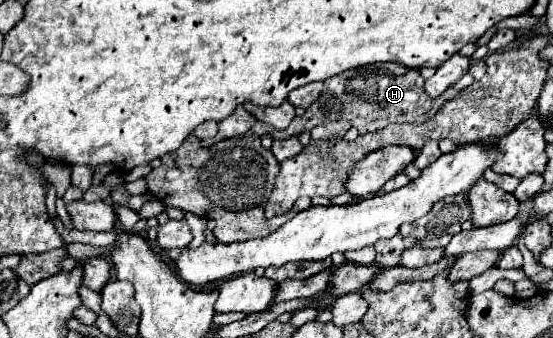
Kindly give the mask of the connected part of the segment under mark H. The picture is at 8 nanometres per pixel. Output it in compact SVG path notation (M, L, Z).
M378 62L378 64L368 64L368 66L346 70L338 76L324 80L324 90L322 90L320 98L306 108L304 116L296 116L288 128L274 130L272 126L266 126L264 122L256 122L252 126L252 132L258 136L270 134L272 138L280 140L280 138L298 136L300 132L312 130L318 124L328 124L328 122L336 122L336 120L348 120L362 134L382 130L388 124L400 124L400 122L424 124L430 118L434 118L438 108L446 100L454 98L456 92L458 90L452 86L442 96L428 98L428 94L424 92L424 78L420 76L418 70L406 68L406 66L394 64L394 62Z

